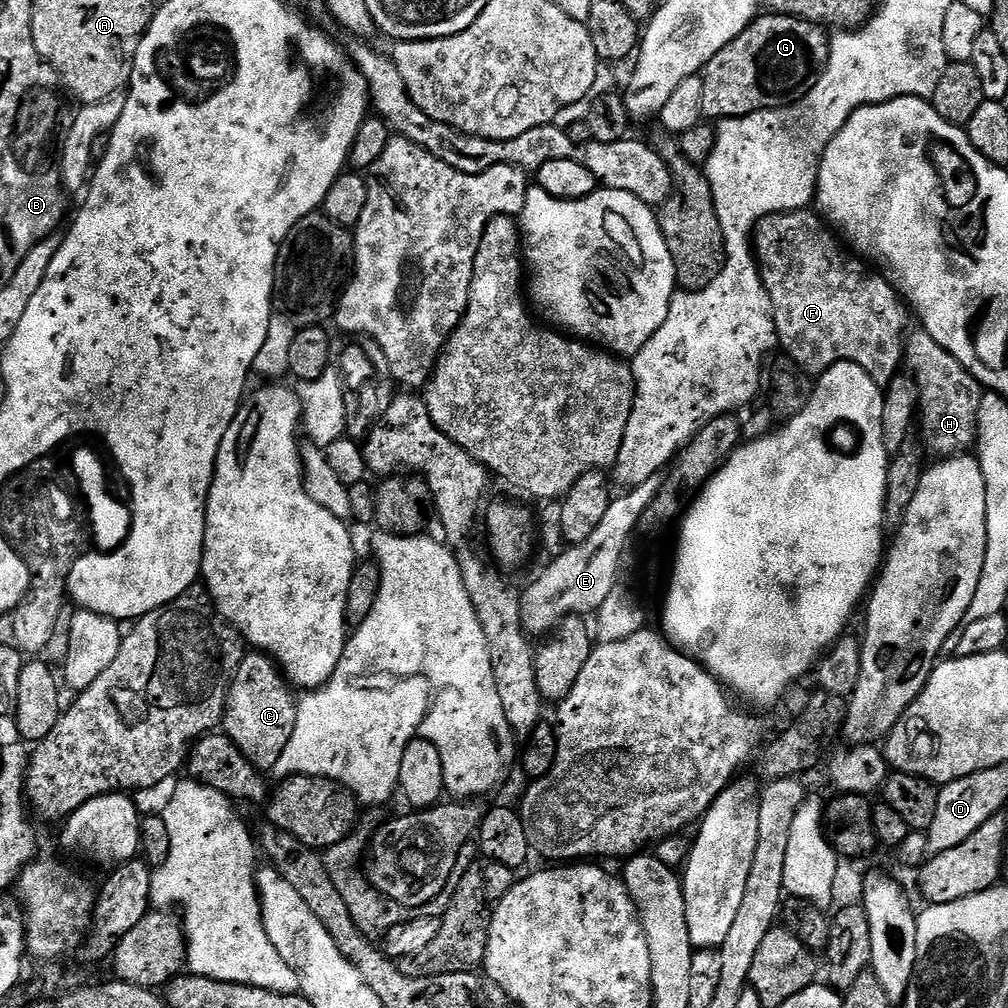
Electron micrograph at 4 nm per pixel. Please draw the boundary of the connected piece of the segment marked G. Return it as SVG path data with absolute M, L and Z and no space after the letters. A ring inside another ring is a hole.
M760 14L753 20L750 26L746 26L746 30L742 30L742 34L738 34L738 38L731 40L722 50L718 50L718 54L714 54L714 58L710 58L710 62L704 67L702 79L702 110L704 116L710 118L713 116L713 121L719 122L727 120L729 116L745 116L746 114L754 114L755 112L765 112L767 108L782 108L791 106L818 82L818 78L824 73L824 68L828 65L830 55L830 36L827 31L819 24L811 24L808 20L800 20L796 16L777 16L775 14Z

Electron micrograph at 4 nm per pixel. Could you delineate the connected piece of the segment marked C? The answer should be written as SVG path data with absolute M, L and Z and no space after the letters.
M249 651L242 658L225 698L222 732L238 746L238 750L261 772L275 769L290 734L296 725L297 701L292 700L293 689L284 679L279 664L266 652Z

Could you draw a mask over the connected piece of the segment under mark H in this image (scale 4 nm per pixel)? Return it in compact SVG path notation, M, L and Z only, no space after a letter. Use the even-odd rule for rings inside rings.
M923 330L913 331L907 337L904 360L910 377L917 384L919 396L918 426L924 431L922 443L933 457L947 458L967 453L977 443L976 415L982 403L982 385L930 334Z

